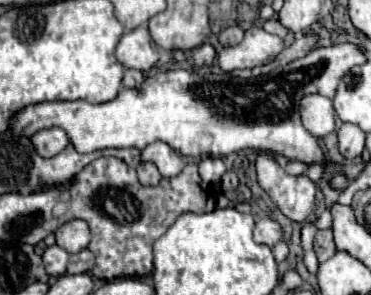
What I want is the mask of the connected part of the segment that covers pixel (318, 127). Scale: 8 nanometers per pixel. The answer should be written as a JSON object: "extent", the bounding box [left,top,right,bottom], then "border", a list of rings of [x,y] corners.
{"extent":[302,95,336,137],"border":[[[306,95],[302,99],[302,125],[316,137],[326,137],[336,129],[334,107],[328,97],[322,95]]]}

